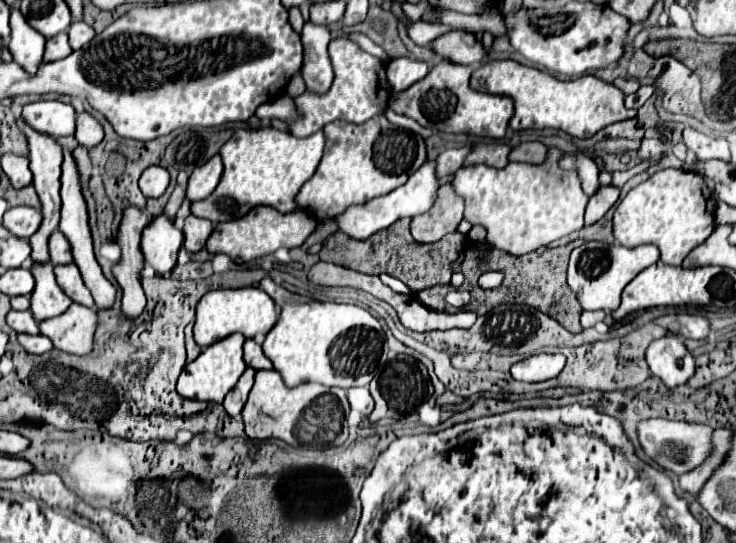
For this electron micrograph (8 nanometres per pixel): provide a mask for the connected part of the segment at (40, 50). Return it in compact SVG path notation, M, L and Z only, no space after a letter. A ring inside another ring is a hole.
M12 8L10 16L10 28L12 28L12 38L10 38L10 52L14 56L14 62L20 64L26 72L32 76L38 74L38 68L42 66L44 60L44 46L46 38L34 32L20 14L18 8Z

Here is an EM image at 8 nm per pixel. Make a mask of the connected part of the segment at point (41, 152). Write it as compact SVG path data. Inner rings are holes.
M22 116L16 118L16 124L18 128L22 128L26 140L28 140L28 160L30 160L30 170L34 174L34 188L42 200L42 226L40 230L30 238L30 244L32 244L32 262L40 262L40 264L46 264L50 262L50 254L48 254L48 238L50 234L58 228L60 224L60 164L62 164L62 148L60 144L56 142L54 136L46 136L42 132L34 132L34 128L30 128L30 124L26 124L26 120L22 120Z

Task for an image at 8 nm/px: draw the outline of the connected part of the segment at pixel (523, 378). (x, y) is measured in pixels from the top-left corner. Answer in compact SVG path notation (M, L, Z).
M536 354L522 362L516 362L510 368L510 374L520 382L544 382L556 378L562 372L564 364L566 358L562 354Z

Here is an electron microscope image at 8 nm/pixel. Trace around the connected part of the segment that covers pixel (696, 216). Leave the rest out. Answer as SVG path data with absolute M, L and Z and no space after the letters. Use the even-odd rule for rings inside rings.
M674 168L660 170L640 186L632 188L620 202L614 214L614 238L628 248L656 244L660 248L662 262L682 266L686 254L690 254L714 232L714 208L716 200L700 174Z

